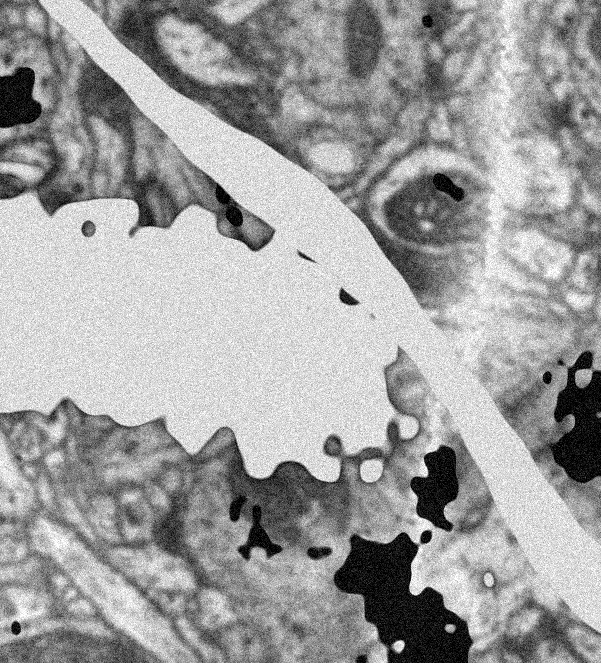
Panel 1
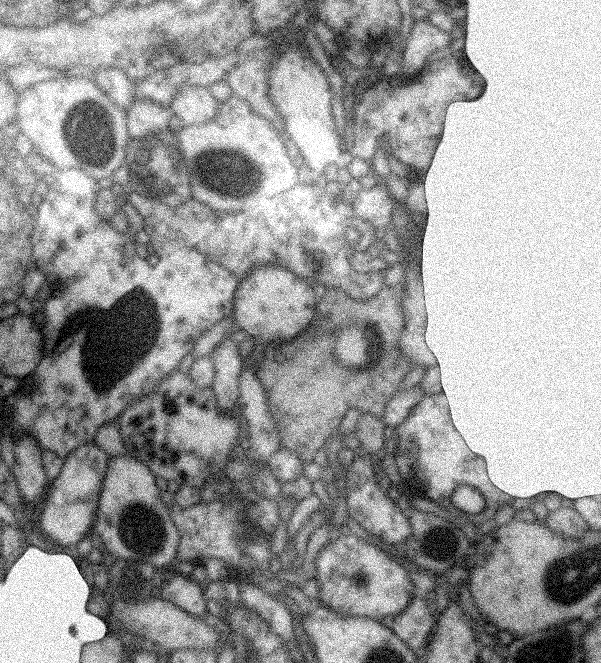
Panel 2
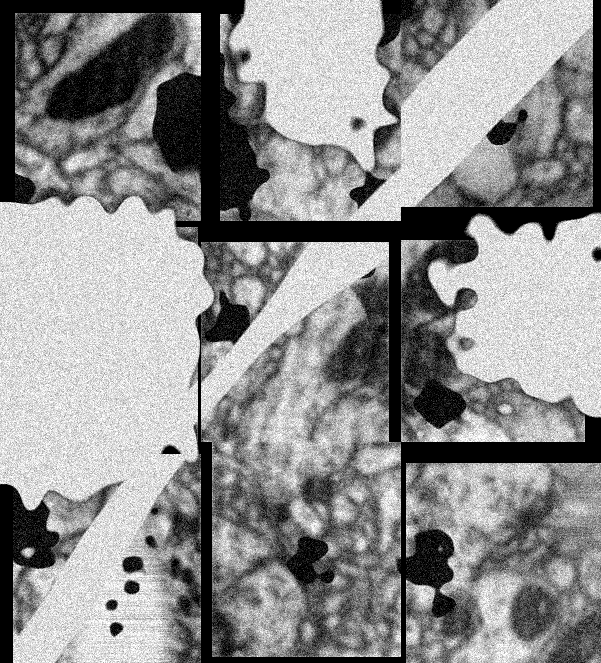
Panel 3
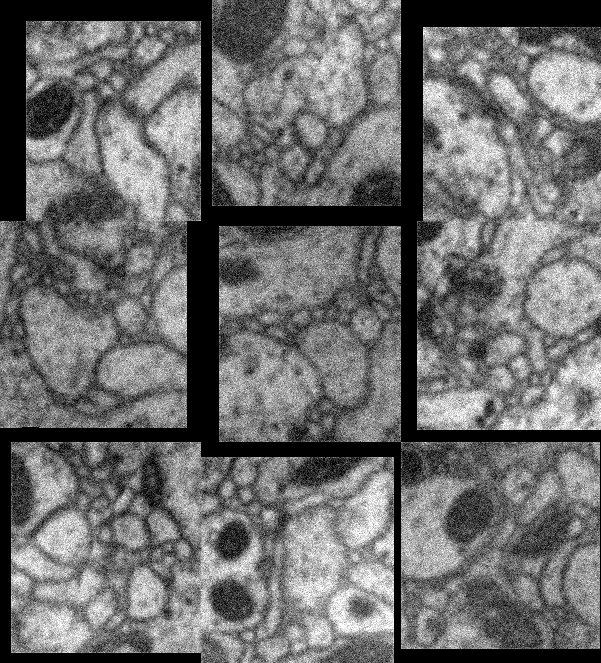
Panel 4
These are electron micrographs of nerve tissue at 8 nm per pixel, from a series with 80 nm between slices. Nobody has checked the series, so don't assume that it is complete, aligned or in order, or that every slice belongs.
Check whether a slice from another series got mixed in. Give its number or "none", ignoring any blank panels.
1

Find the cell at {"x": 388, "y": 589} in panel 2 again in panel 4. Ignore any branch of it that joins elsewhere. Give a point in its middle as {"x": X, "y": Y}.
{"x": 65, "y": 346}

